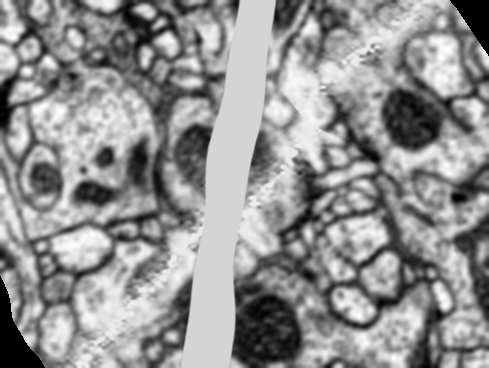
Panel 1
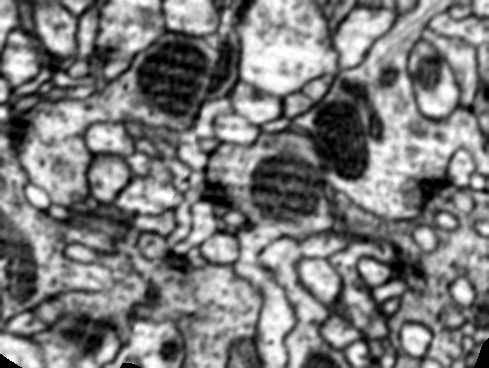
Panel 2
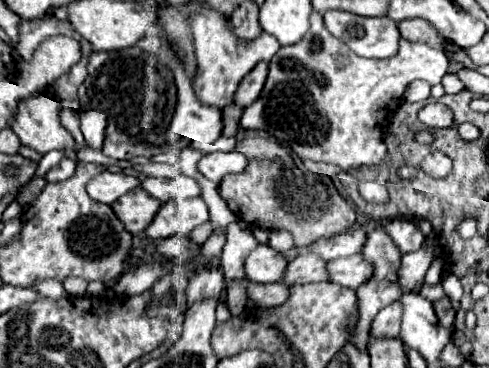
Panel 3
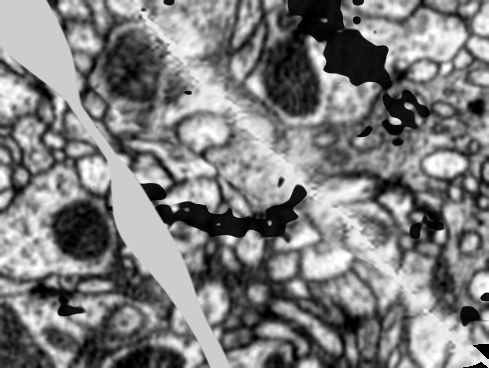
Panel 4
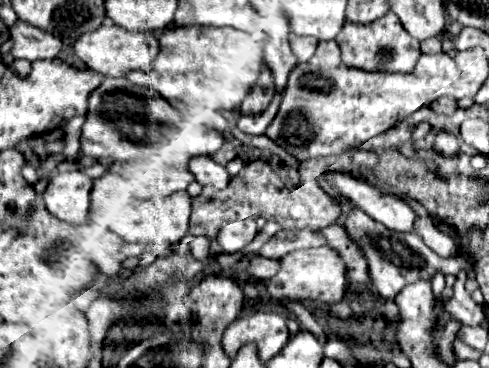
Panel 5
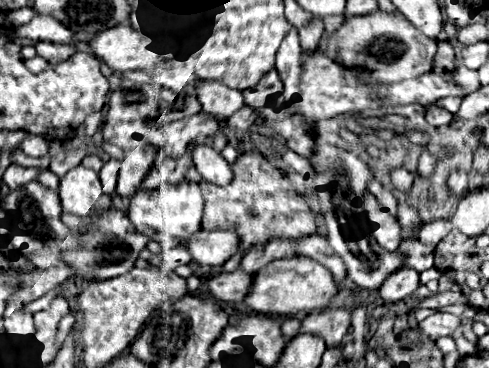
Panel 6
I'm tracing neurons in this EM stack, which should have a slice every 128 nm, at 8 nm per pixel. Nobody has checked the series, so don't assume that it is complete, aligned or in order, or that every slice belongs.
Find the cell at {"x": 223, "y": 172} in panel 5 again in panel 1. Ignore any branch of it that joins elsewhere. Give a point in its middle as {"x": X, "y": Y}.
{"x": 264, "y": 242}

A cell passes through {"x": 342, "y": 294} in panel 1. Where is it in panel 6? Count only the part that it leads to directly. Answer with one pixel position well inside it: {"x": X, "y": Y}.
{"x": 80, "y": 192}

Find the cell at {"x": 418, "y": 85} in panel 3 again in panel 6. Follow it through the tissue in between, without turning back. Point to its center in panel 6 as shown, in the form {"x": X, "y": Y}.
{"x": 439, "y": 115}

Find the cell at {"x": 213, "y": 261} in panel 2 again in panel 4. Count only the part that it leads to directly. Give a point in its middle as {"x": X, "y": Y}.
{"x": 252, "y": 247}

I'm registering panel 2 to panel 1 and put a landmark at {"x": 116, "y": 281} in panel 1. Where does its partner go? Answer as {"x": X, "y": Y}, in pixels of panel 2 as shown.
{"x": 297, "y": 39}

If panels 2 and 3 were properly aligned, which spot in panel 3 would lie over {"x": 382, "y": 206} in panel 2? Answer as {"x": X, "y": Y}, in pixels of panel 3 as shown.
{"x": 364, "y": 150}

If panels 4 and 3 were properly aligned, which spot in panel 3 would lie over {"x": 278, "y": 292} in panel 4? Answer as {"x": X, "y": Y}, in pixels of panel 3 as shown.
{"x": 272, "y": 303}

